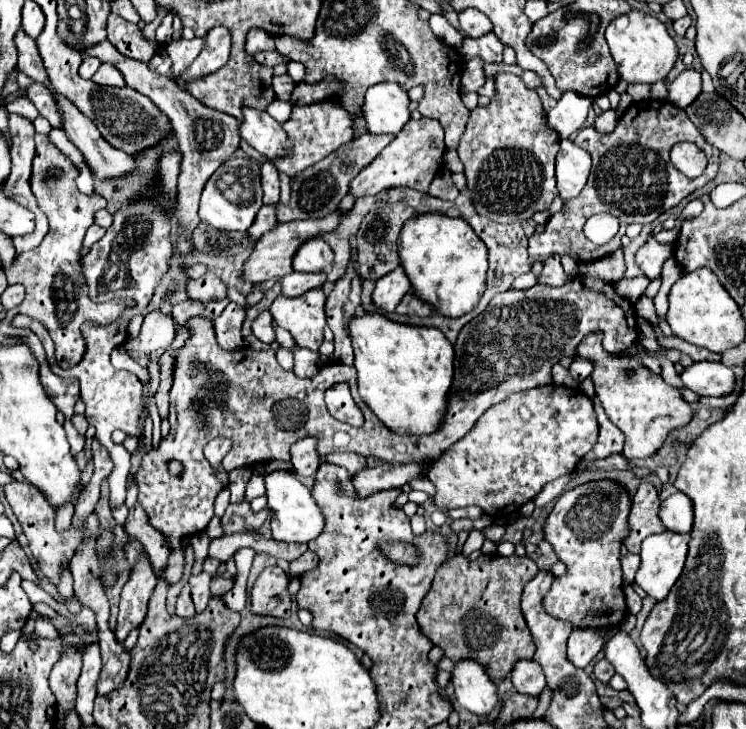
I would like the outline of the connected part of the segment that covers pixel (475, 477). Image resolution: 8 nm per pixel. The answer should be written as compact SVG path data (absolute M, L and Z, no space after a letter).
M541 386L533 390L523 390L507 398L505 402L489 408L465 438L457 440L429 472L429 480L435 484L435 506L441 510L479 506L491 518L501 518L517 512L525 502L533 500L547 482L565 476L575 470L577 462L595 446L599 434L597 416L591 398L581 390L567 386Z

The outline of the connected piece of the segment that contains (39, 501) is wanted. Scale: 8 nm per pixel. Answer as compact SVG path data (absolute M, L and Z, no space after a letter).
M13 480L9 484L3 486L3 492L5 492L5 498L9 502L9 506L13 508L21 528L23 528L23 534L27 536L29 540L29 548L33 552L33 556L37 558L41 570L45 572L45 576L51 580L51 582L59 582L59 570L61 570L61 564L69 564L69 560L73 558L75 554L75 548L89 536L95 536L97 530L99 530L99 522L97 522L97 516L95 512L85 520L85 528L83 530L73 530L69 528L67 532L59 534L55 530L55 510L53 506L49 506L49 502L45 502L45 498L41 498L41 492L35 488L35 486L29 486L29 482L19 482L19 480Z

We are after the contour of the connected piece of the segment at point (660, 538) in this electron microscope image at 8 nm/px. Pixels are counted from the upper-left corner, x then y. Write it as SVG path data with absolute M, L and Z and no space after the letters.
M661 532L651 534L641 546L641 566L635 584L641 586L651 598L661 602L683 572L687 558L689 534Z

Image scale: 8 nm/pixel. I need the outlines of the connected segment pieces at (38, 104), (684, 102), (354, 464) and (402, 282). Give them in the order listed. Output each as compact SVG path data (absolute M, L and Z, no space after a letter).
M33 84L27 88L27 98L35 104L35 108L39 110L41 116L45 116L53 128L61 128L63 130L63 116L61 110L57 106L57 98L55 94L41 84Z
M687 68L669 84L667 100L679 108L687 108L699 94L701 94L701 74L693 68Z
M335 452L335 454L327 454L325 460L331 464L347 468L351 474L357 474L359 470L363 470L367 466L365 456L361 456L357 452Z
M399 266L397 270L385 274L385 278L377 280L377 286L371 294L373 304L381 310L381 312L393 312L395 306L401 302L401 298L409 292L409 278L403 272L403 268Z

